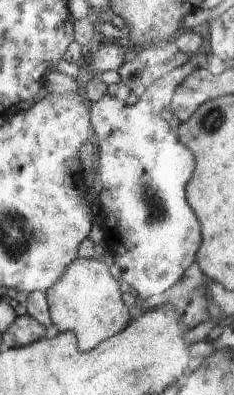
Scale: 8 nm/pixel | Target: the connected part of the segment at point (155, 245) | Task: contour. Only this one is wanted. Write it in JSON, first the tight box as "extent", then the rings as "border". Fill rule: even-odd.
{"extent":[91,72,201,298],"border":[[[171,72],[165,78],[154,80],[139,97],[135,105],[125,104],[122,96],[103,95],[92,103],[91,122],[95,138],[96,186],[103,206],[101,226],[106,248],[113,252],[120,276],[139,294],[139,298],[163,295],[175,286],[180,276],[196,262],[197,250],[201,246],[199,220],[185,200],[185,184],[193,174],[193,154],[179,142],[176,130],[169,129],[165,121],[165,110],[179,82],[181,72]],[[167,76],[173,80],[167,82]]]}

